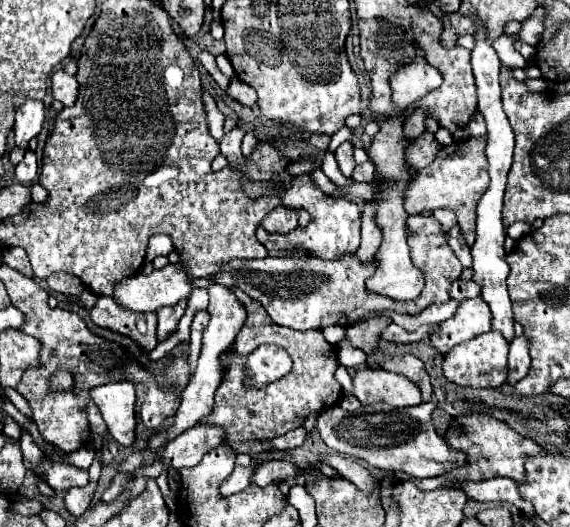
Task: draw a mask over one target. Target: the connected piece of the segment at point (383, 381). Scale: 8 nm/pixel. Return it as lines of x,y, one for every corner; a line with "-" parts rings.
383,368
357,370
353,374
353,394
361,404
385,402
393,408
421,404
419,388
413,382
403,380
401,374
393,374

